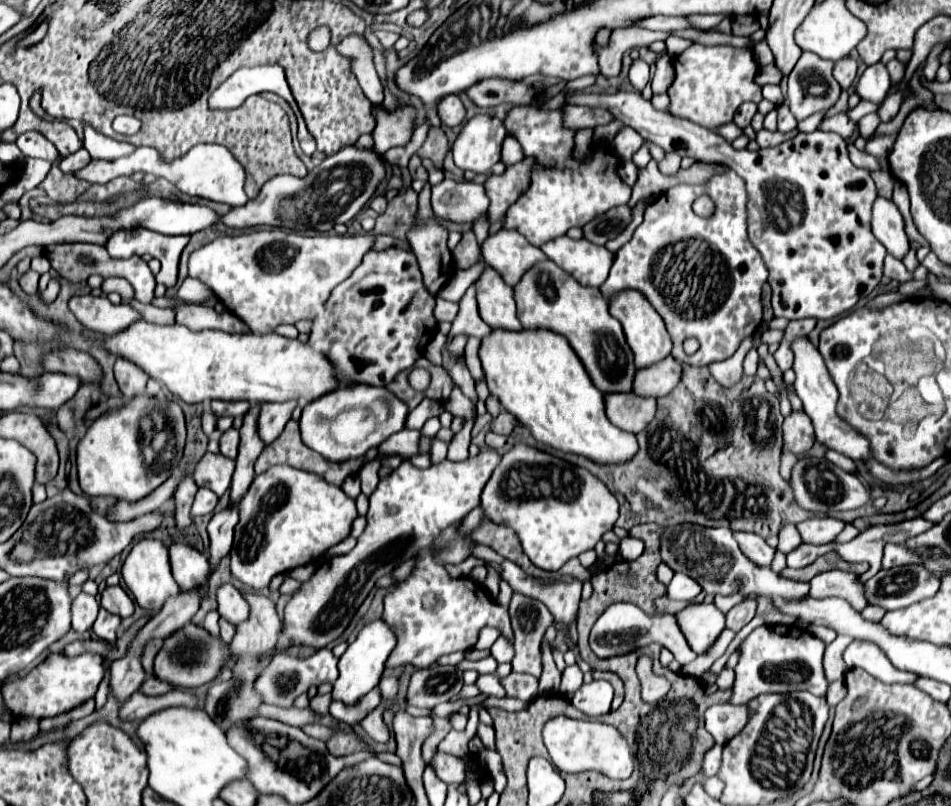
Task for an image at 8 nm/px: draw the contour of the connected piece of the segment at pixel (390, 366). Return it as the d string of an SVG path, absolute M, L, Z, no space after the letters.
M389 248L383 252L371 250L363 256L363 262L353 270L353 274L333 288L329 300L323 310L315 316L313 328L307 344L325 354L333 364L337 378L347 384L371 384L371 386L387 386L395 380L401 370L407 370L415 364L417 358L423 356L425 346L433 338L437 330L437 320L433 316L435 296L423 284L417 258L411 252Z

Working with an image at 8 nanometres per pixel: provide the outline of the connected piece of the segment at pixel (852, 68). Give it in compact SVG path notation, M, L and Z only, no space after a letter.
M843 58L841 62L835 62L835 80L841 84L843 90L853 86L855 76L857 76L857 62L853 58Z

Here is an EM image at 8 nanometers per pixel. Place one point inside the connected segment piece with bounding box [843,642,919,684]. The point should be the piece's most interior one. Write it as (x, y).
(866, 655)

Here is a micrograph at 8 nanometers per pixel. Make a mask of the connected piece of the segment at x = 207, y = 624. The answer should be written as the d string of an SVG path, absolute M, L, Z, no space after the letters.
M209 612L205 622L203 622L203 628L209 630L209 634L213 638L219 638L219 614L217 612Z

